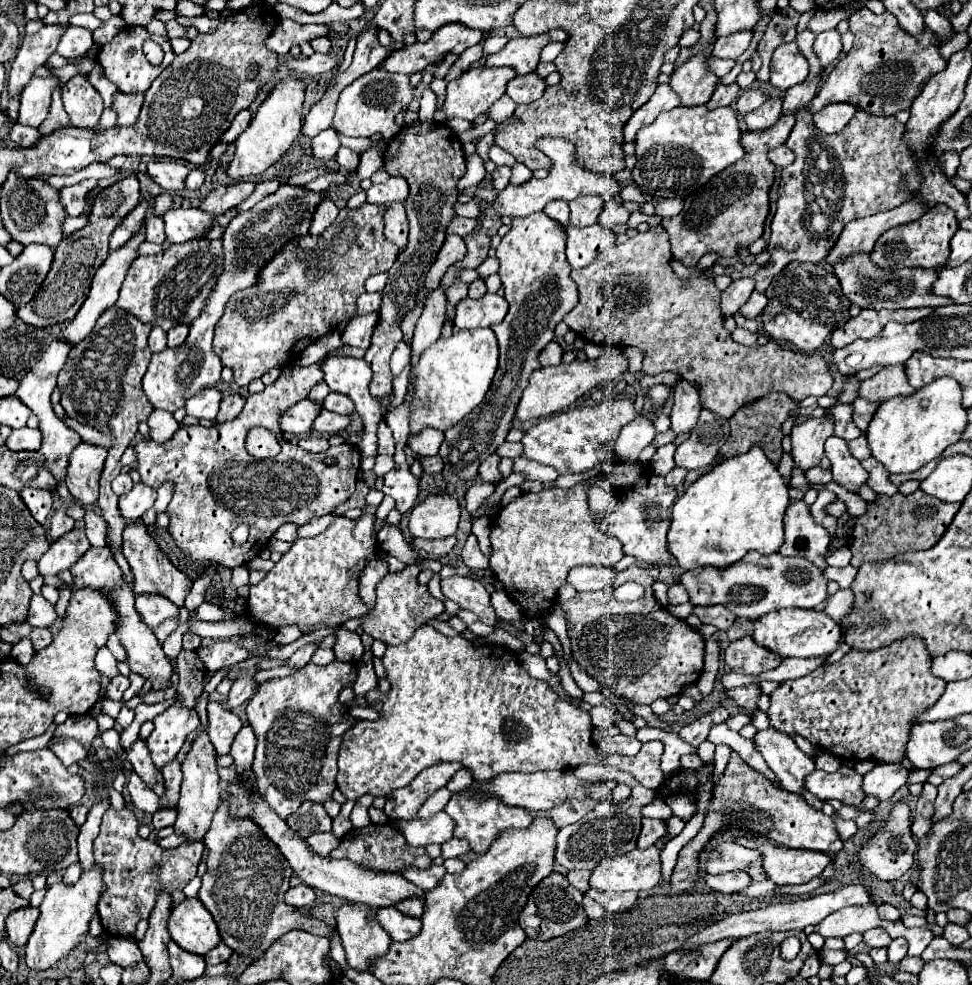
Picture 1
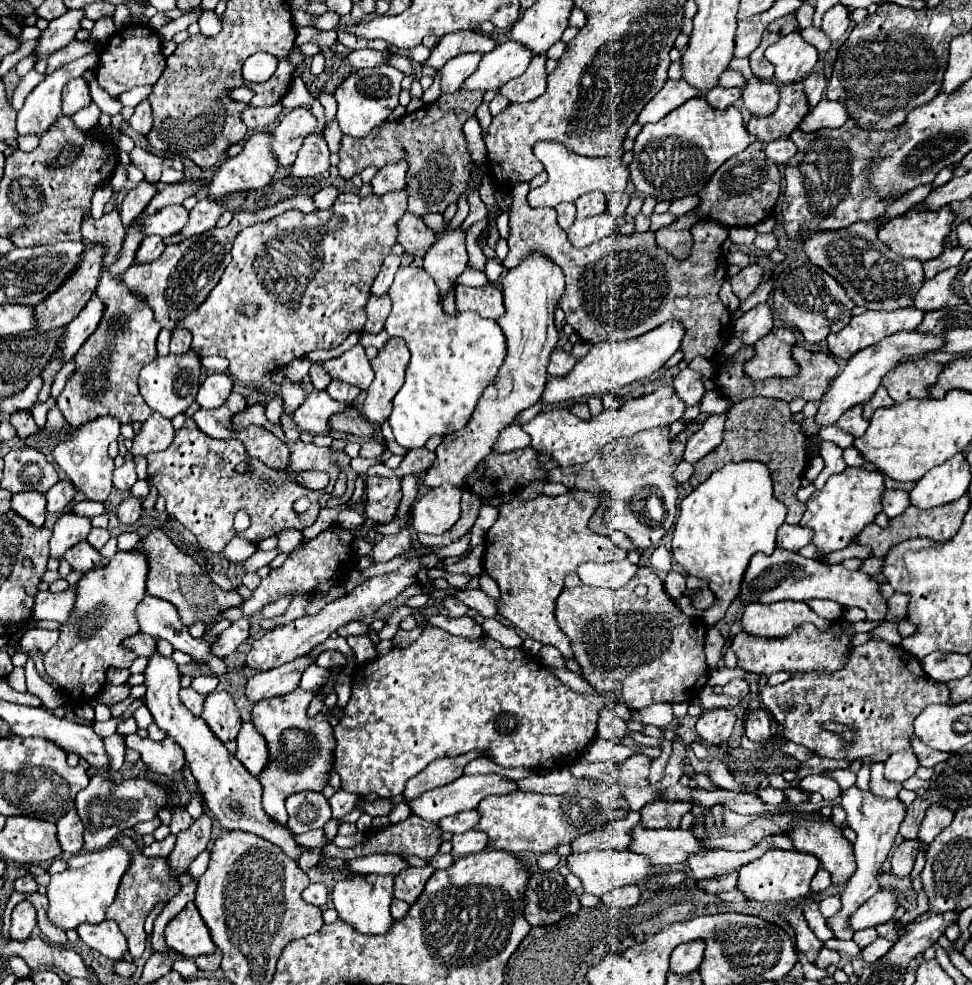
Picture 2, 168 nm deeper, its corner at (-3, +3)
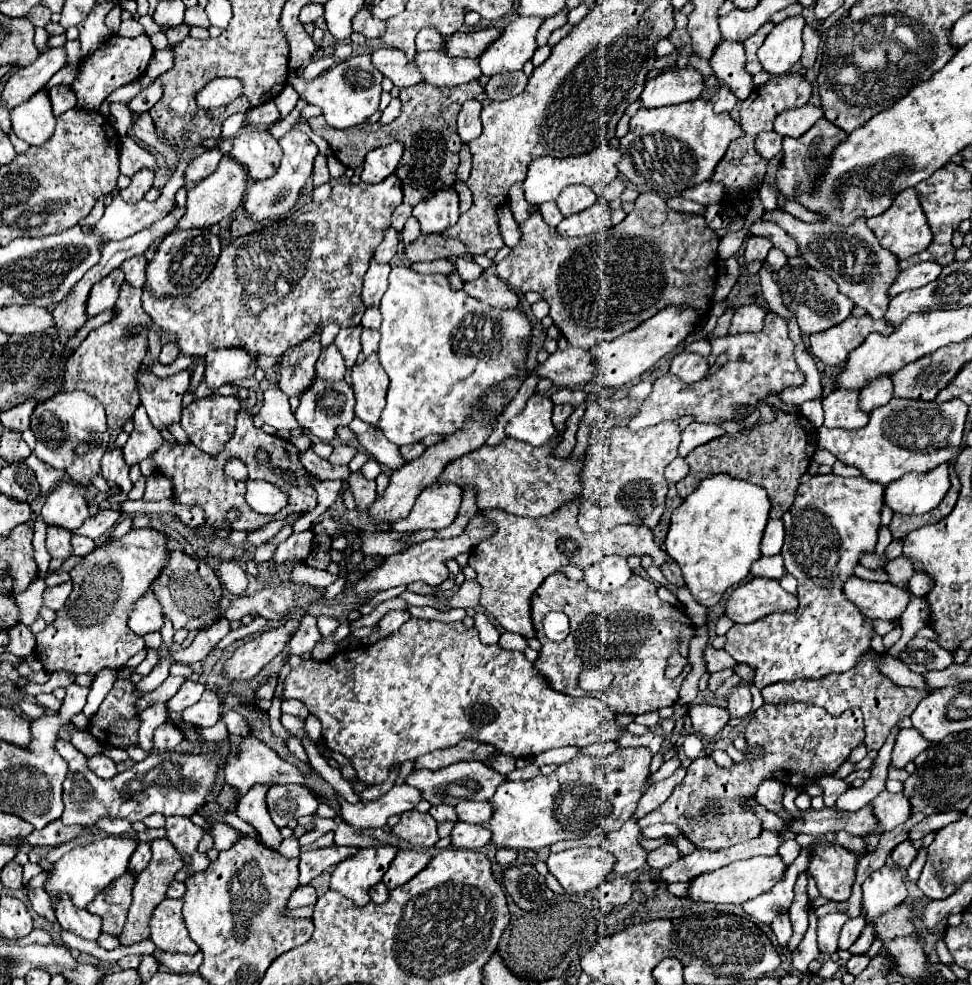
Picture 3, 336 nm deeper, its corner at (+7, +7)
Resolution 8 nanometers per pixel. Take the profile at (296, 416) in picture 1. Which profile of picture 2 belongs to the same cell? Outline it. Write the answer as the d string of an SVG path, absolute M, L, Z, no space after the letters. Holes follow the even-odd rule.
M312 391L306 401L296 409L294 413L294 423L312 435L326 435L330 433L330 415L346 411L350 405L338 403L330 399L326 391Z

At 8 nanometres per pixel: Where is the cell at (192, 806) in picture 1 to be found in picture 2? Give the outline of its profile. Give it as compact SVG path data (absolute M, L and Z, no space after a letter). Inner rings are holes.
M204 813L198 821L194 821L190 829L176 835L176 845L168 855L170 871L174 871L174 875L186 873L190 863L208 847L210 827L212 827L212 819Z

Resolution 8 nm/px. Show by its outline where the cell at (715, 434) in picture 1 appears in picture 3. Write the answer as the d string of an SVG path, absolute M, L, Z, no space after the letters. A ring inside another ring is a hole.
M692 423L682 431L682 441L680 441L678 453L680 453L680 457L686 457L698 445L704 445L722 435L724 435L724 429L714 423Z

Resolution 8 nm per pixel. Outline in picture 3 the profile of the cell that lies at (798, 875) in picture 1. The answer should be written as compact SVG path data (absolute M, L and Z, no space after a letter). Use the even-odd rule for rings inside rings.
M760 855L760 857L750 857L744 861L736 861L730 863L728 867L698 875L694 881L690 881L690 891L688 897L692 897L694 901L712 901L712 903L736 903L742 905L766 891L770 891L778 881L784 879L788 865L780 859L780 855Z

